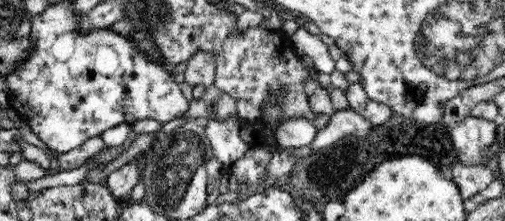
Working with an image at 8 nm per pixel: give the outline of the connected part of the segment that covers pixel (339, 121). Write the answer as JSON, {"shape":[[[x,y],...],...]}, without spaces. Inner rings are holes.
{"shape":[[[351,109],[334,110],[328,124],[316,131],[313,141],[308,146],[312,150],[318,150],[345,136],[365,137],[369,135],[372,125],[373,123],[363,115]]]}

